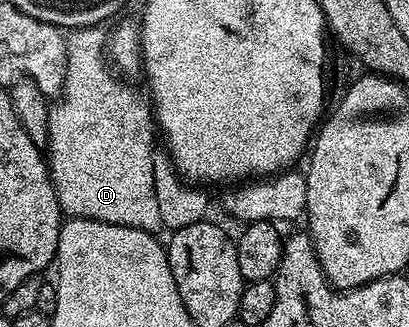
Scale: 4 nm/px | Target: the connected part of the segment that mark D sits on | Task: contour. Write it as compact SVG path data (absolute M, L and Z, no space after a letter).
M81 28L66 37L67 69L63 90L47 113L45 159L51 169L51 181L57 194L59 211L66 215L68 212L71 215L68 217L89 220L96 224L109 222L139 228L142 232L158 233L163 224L154 189L153 164L157 153L154 144L155 140L157 144L157 136L153 131L152 109L145 100L143 105L142 98L129 85L122 84L127 82L113 71L105 55L108 33L99 28Z

